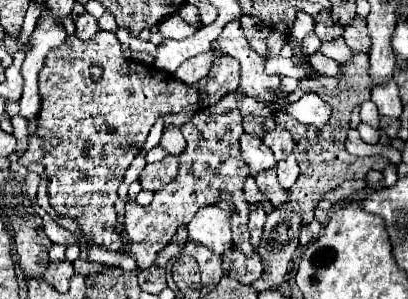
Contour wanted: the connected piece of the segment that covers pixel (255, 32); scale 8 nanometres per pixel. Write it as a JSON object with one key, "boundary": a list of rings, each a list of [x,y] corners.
{"boundary":[[[242,16],[240,18],[242,30],[250,42],[250,46],[260,54],[266,56],[266,38],[270,34],[270,28],[256,16]]]}

